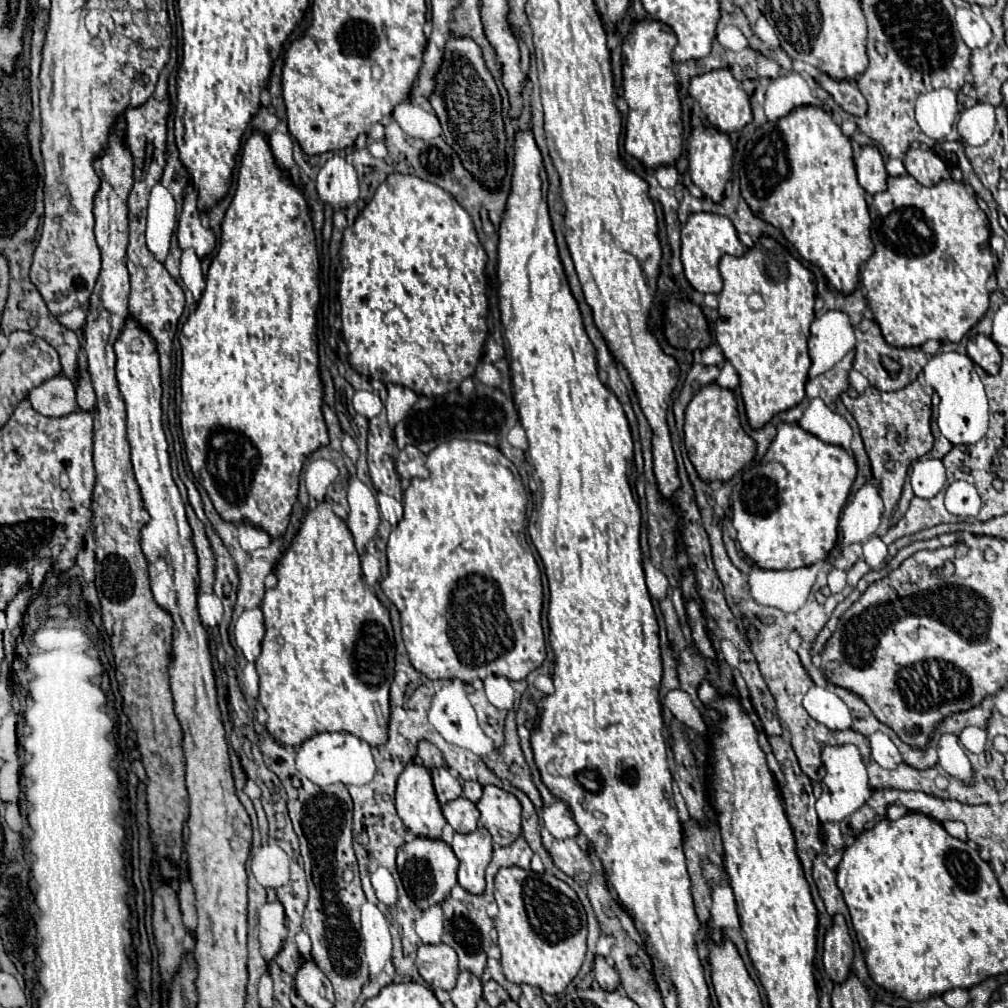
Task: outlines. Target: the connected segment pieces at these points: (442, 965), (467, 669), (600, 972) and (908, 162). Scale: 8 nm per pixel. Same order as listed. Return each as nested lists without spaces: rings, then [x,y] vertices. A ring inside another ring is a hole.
[[[441,943],[441,945],[421,945],[417,951],[415,967],[419,975],[431,985],[443,991],[451,991],[457,983],[459,967],[457,967],[457,953]]]
[[[453,439],[437,445],[433,453],[427,455],[425,467],[429,469],[427,479],[411,479],[411,485],[403,493],[403,519],[391,531],[387,541],[387,561],[389,573],[381,581],[383,593],[391,599],[391,603],[399,609],[403,641],[411,659],[411,665],[421,671],[429,679],[461,679],[463,683],[473,683],[475,679],[485,679],[487,675],[503,675],[511,681],[525,679],[533,669],[537,669],[545,659],[545,635],[541,627],[541,605],[543,605],[543,585],[541,571],[537,561],[527,545],[525,537],[525,509],[527,509],[527,493],[519,477],[513,475],[517,471],[513,463],[497,449],[479,441],[461,441]]]
[[[595,957],[595,979],[597,983],[605,989],[605,991],[615,991],[619,987],[619,975],[615,971],[615,967],[611,967],[607,963],[607,959],[603,957]]]
[[[909,149],[905,159],[905,169],[909,175],[913,175],[921,185],[937,185],[937,181],[943,181],[945,177],[951,177],[949,167],[935,151],[925,149]]]

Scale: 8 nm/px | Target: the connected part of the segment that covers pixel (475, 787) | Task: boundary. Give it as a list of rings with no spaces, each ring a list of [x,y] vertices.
[[[465,781],[465,783],[463,783],[463,795],[465,795],[469,801],[477,803],[477,801],[481,799],[481,795],[483,795],[483,787],[481,787],[479,783],[475,783],[475,781]]]

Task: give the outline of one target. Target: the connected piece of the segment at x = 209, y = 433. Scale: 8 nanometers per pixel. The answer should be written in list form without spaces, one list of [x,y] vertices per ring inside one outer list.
[[[255,131],[243,147],[241,153],[241,165],[237,175],[237,191],[233,195],[233,201],[225,213],[223,227],[221,227],[221,245],[217,255],[213,257],[209,271],[207,271],[207,287],[197,303],[197,309],[189,315],[189,319],[183,325],[183,331],[179,335],[179,343],[182,351],[181,391],[182,402],[180,405],[181,427],[183,427],[183,439],[185,439],[185,451],[191,465],[191,471],[195,479],[205,487],[209,493],[215,509],[221,513],[225,521],[251,521],[253,525],[263,527],[271,537],[281,537],[289,525],[289,513],[293,503],[297,501],[297,487],[299,487],[299,469],[303,467],[309,453],[313,453],[317,447],[323,447],[329,443],[327,427],[321,415],[321,401],[323,401],[323,385],[319,379],[319,357],[317,357],[317,303],[319,303],[319,285],[317,285],[317,273],[319,273],[319,257],[317,257],[317,245],[315,245],[315,233],[313,233],[313,221],[309,213],[309,203],[305,197],[303,187],[295,185],[291,177],[283,173],[283,169],[275,163],[273,151],[269,147],[269,141],[263,133]]]

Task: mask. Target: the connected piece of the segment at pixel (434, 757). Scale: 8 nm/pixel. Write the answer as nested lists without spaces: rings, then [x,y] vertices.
[[[421,741],[421,743],[419,743],[419,753],[417,753],[417,755],[419,755],[421,763],[423,763],[427,769],[435,769],[437,765],[445,765],[441,751],[439,751],[435,745],[431,745],[429,741]]]

